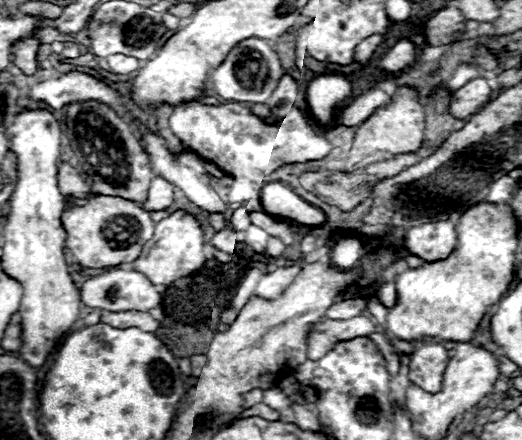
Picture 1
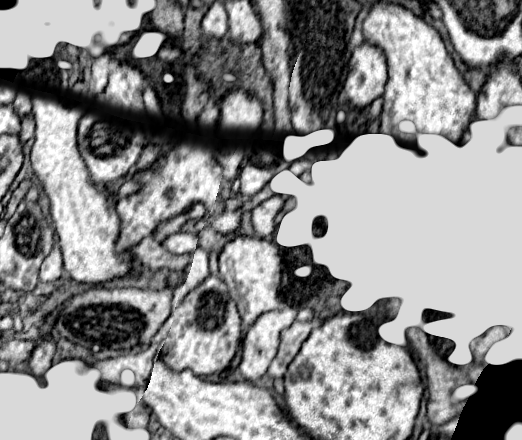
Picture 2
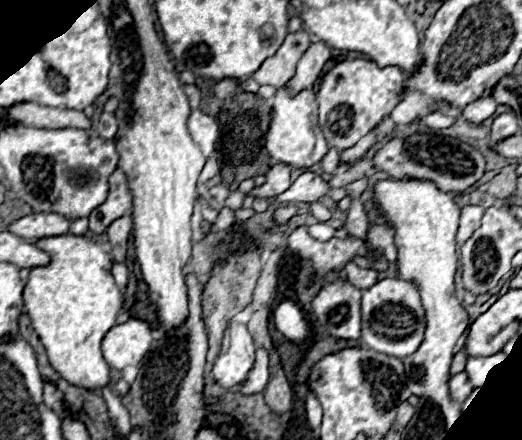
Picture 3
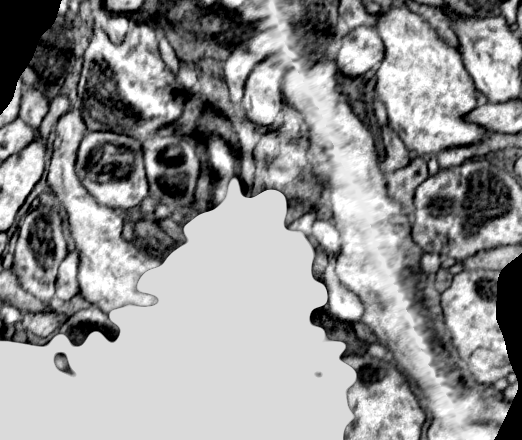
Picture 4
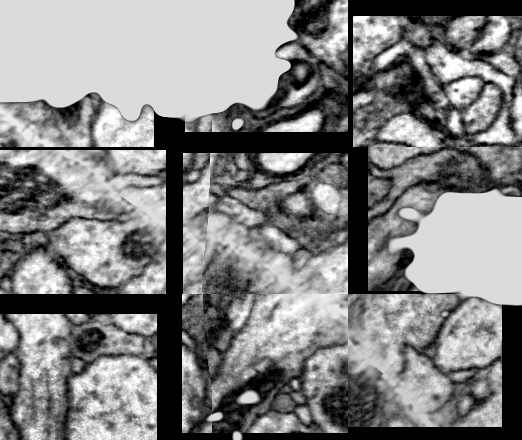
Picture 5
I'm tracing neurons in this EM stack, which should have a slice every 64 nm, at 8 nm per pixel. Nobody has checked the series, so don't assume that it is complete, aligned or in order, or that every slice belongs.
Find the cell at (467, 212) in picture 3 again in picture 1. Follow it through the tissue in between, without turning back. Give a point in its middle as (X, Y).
(123, 66)

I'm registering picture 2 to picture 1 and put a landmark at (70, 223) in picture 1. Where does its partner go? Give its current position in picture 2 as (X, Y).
(180, 361)

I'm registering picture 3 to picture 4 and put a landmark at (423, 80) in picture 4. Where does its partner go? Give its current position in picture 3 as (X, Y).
(68, 304)

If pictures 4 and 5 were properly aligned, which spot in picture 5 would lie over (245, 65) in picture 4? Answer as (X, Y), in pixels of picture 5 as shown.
(402, 131)

